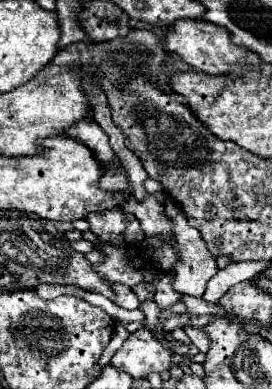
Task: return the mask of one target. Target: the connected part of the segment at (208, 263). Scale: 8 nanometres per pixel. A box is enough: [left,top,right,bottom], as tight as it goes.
[165,198,217,298]

